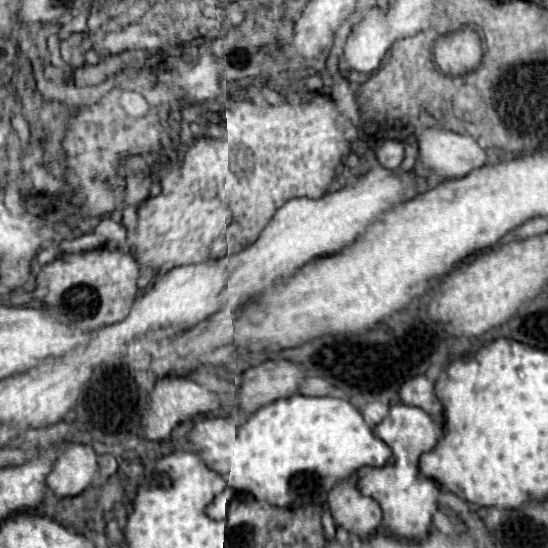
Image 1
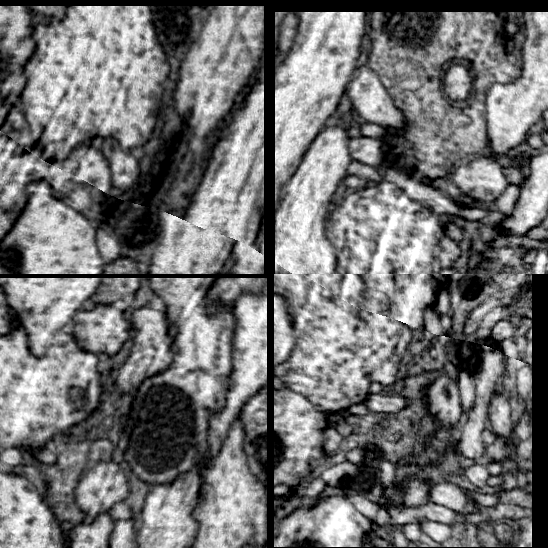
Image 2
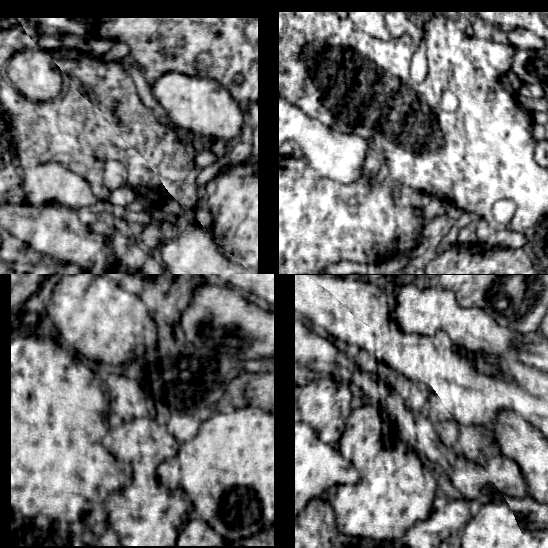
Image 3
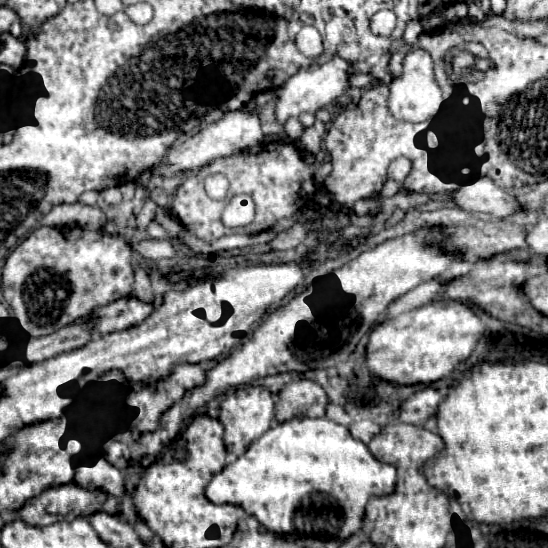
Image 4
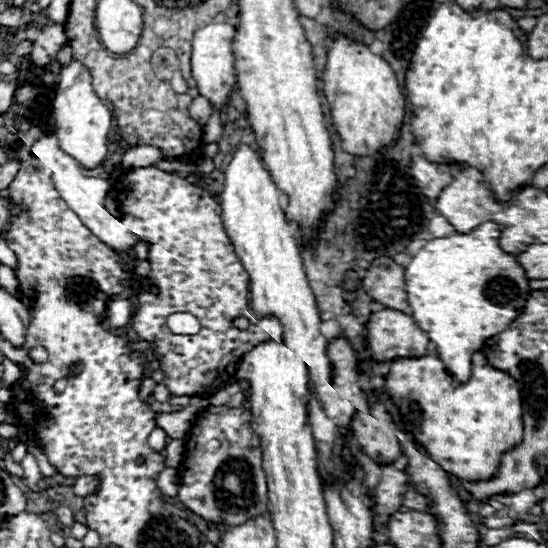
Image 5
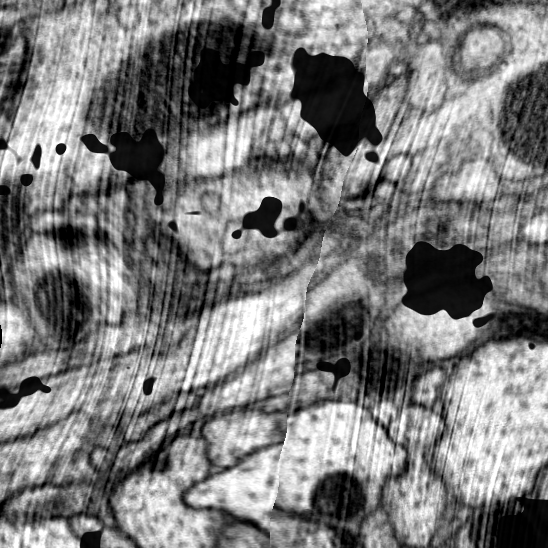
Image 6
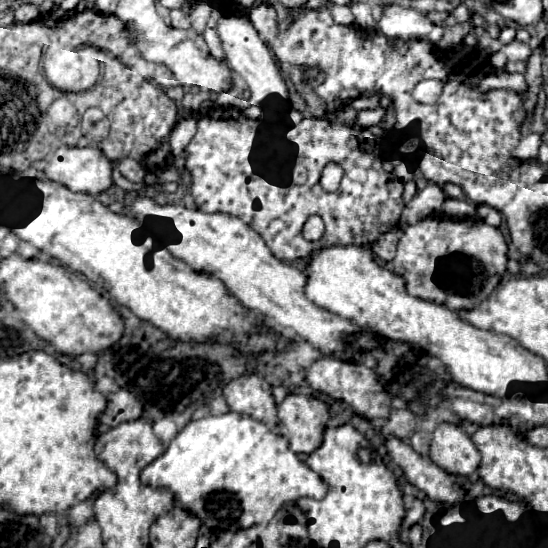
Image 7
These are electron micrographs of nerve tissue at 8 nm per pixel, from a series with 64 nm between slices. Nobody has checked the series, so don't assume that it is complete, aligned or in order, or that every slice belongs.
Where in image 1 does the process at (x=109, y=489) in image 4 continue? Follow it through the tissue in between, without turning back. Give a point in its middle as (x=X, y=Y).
(x=74, y=468)

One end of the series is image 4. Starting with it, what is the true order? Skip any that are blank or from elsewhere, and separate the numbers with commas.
4, 6, 3, 5, 7, 1, 2

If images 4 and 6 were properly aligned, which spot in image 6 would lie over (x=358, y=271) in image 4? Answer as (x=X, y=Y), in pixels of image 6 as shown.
(x=356, y=265)

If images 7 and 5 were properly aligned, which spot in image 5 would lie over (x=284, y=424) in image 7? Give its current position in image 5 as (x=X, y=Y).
(x=403, y=322)

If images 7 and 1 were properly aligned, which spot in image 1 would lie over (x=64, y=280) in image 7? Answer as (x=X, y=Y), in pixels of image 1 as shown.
(x=475, y=268)

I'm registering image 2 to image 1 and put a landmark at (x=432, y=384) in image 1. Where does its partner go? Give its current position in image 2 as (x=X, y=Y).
(x=132, y=151)

